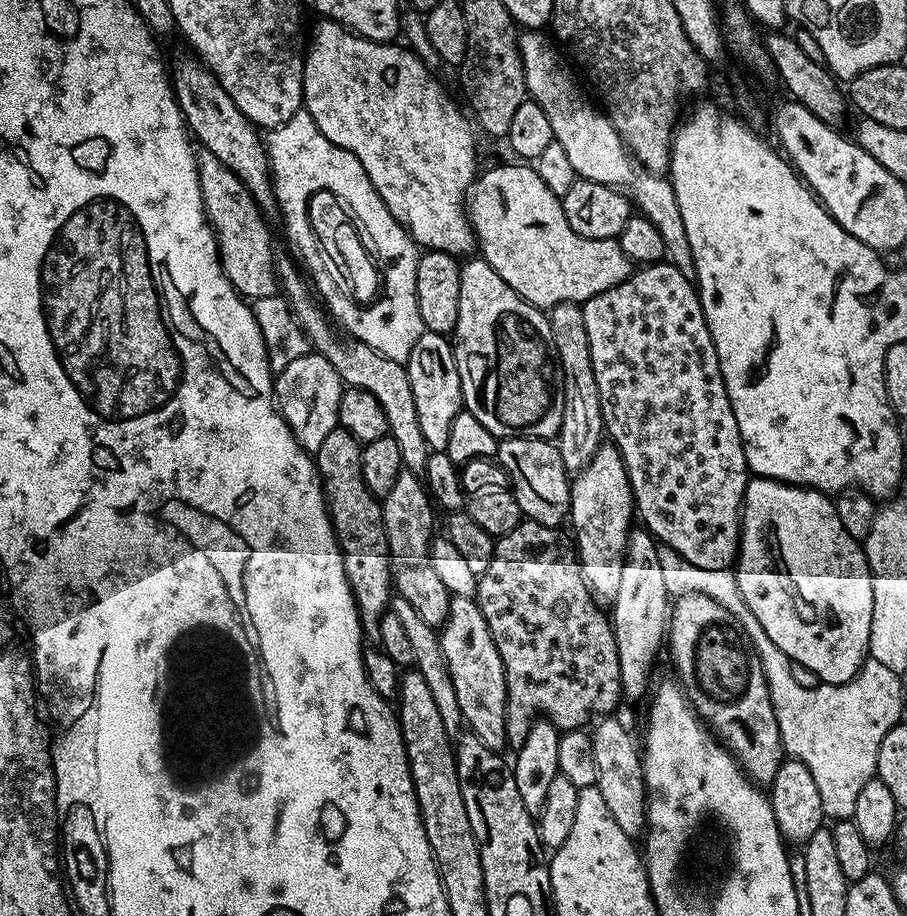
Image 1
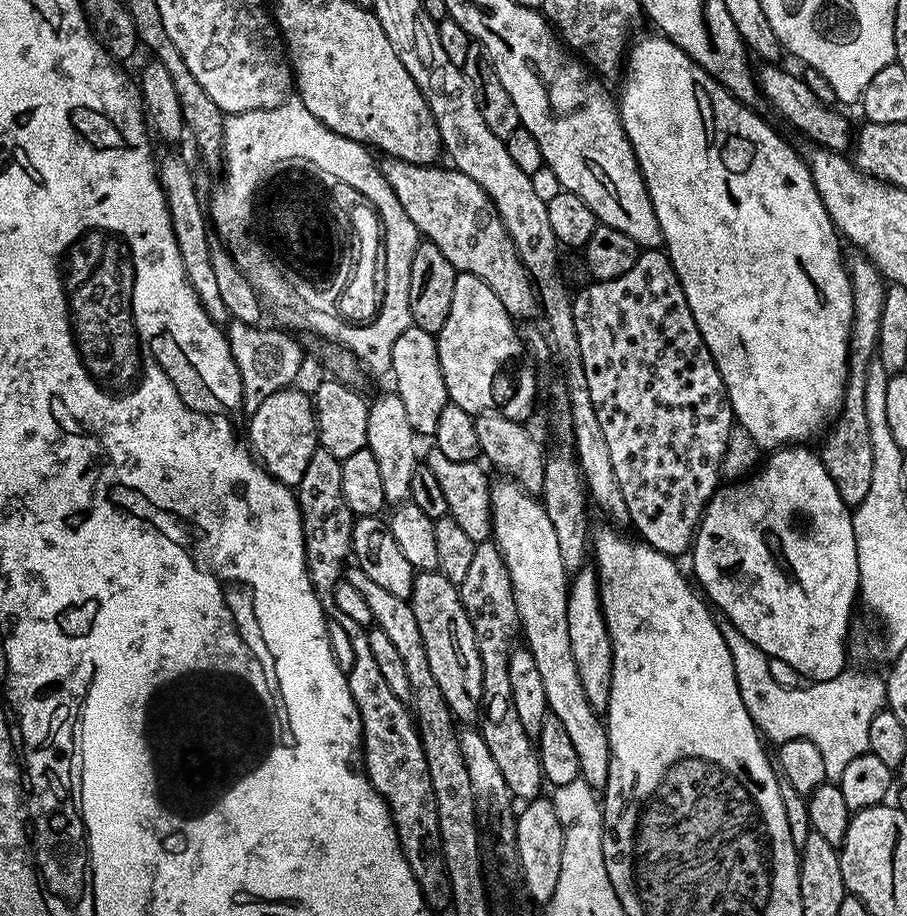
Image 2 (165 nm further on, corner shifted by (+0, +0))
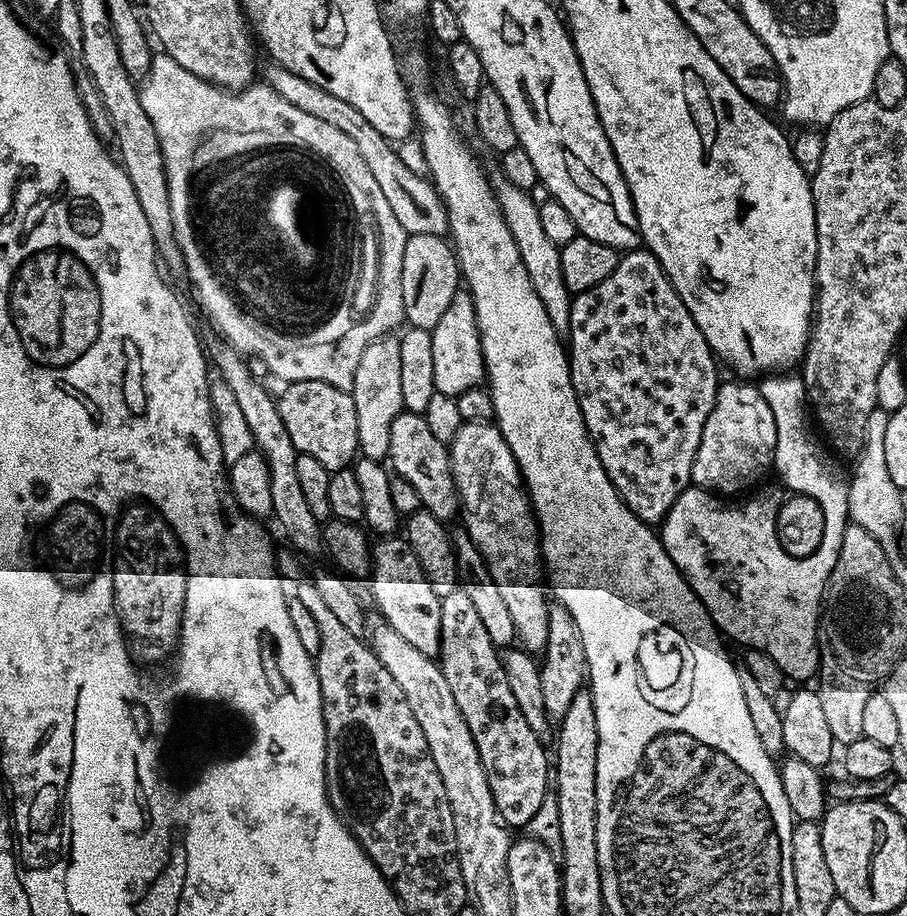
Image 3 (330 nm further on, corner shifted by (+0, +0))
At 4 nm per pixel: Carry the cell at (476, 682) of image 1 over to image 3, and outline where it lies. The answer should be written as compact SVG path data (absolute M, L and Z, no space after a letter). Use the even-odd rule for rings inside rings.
M380 538L372 549L372 600L380 607L383 623L389 624L414 650L422 650L422 654L436 658L440 655L440 631L442 630L442 610L440 597L430 590L424 580L422 566L418 566L418 558L414 550L403 538Z

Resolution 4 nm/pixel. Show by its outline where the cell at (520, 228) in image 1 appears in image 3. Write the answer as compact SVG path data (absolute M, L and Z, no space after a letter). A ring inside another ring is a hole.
M272 62L269 65L265 72L263 69L263 83L272 87L282 98L286 98L290 106L298 106L298 110L302 110L303 113L312 114L322 122L330 122L330 126L342 130L342 134L346 134L346 138L350 138L350 142L358 146L366 166L370 166L370 174L374 174L383 196L386 197L386 206L394 210L394 218L398 218L398 222L409 236L444 236L448 232L448 207L444 205L444 199L438 194L435 184L427 175L419 176L418 173L412 172L411 166L392 149L395 148L393 141L378 134L378 130L374 130L374 126L370 126L370 122L366 122L365 116L356 107L350 106L350 102L314 86L314 82L306 82L306 78L298 78L298 74L286 70L280 64Z

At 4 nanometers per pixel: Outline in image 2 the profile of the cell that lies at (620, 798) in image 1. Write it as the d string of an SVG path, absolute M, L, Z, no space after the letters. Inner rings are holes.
M500 478L492 484L492 535L504 556L506 570L514 590L518 610L519 631L524 632L523 643L534 654L538 675L546 689L548 711L562 721L570 743L578 754L580 779L597 790L606 786L610 770L610 742L608 729L601 713L596 712L582 690L578 666L574 666L574 653L570 651L570 626L566 626L568 613L568 585L570 573L562 566L558 551L558 538L550 514L533 493L521 488L515 480Z

